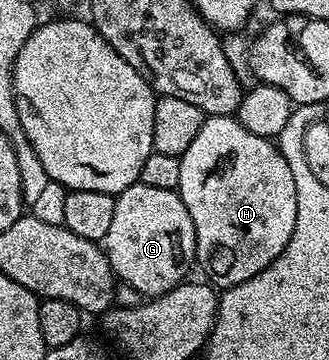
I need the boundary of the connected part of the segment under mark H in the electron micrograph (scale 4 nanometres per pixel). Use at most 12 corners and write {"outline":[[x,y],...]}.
{"outline":[[206,116],[177,191],[196,267],[255,278],[295,230],[273,140]]}

